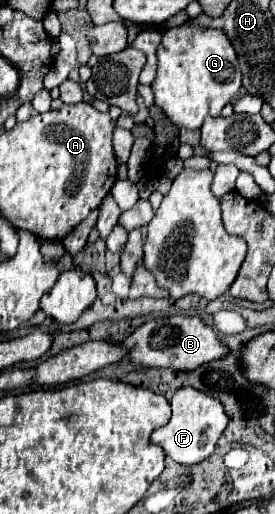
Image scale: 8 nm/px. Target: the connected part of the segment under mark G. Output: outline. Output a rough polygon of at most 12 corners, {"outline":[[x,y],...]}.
{"outline":[[221,30],[163,32],[155,102],[201,128],[241,88]]}

